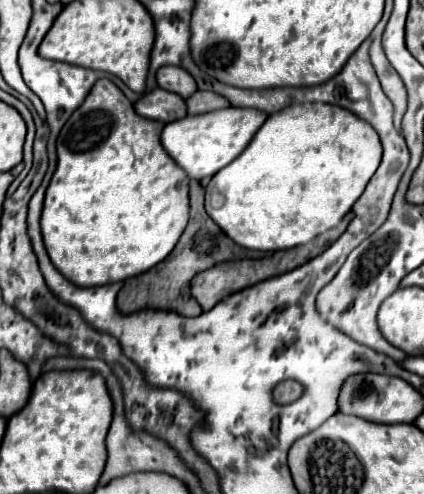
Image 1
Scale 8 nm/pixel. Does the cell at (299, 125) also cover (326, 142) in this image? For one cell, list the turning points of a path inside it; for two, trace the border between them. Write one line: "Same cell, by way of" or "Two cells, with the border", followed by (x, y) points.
Same cell, by way of (312, 140)

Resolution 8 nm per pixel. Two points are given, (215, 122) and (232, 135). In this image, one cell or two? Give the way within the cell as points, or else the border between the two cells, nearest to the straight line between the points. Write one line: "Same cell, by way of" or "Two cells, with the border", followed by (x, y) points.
Same cell, by way of (224, 130)

